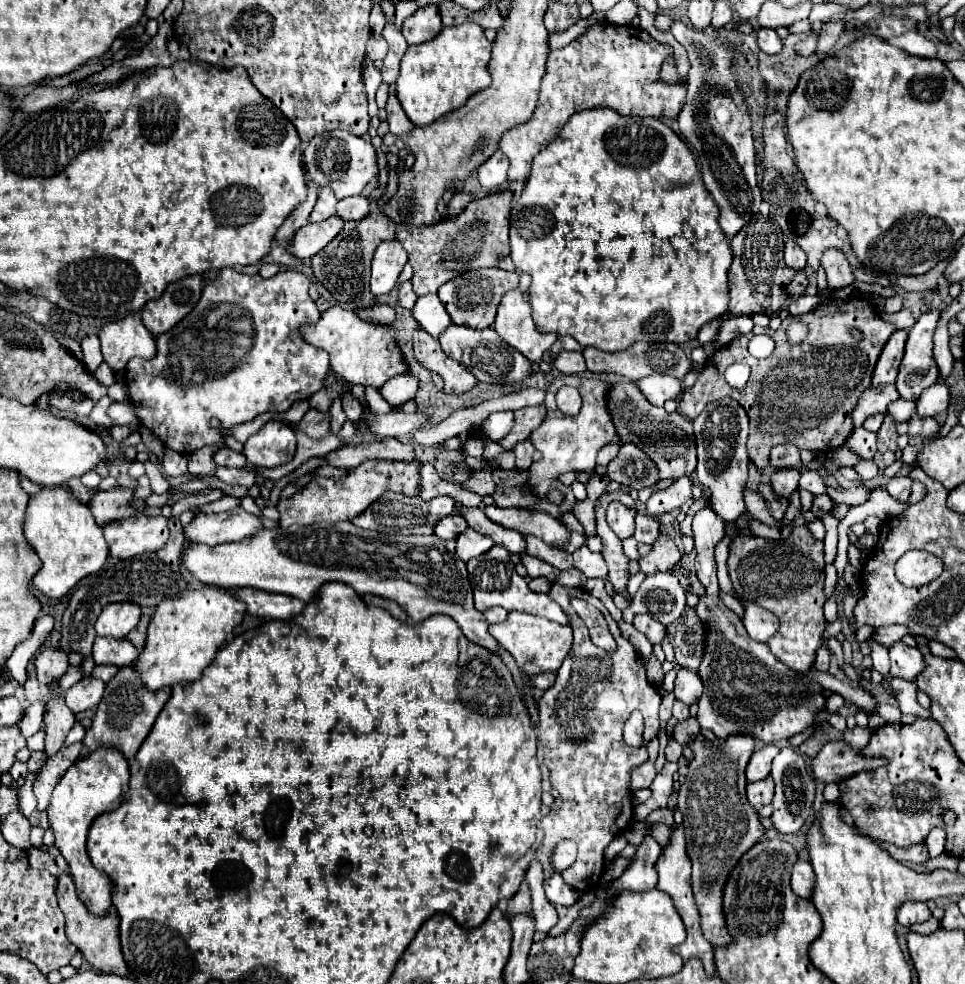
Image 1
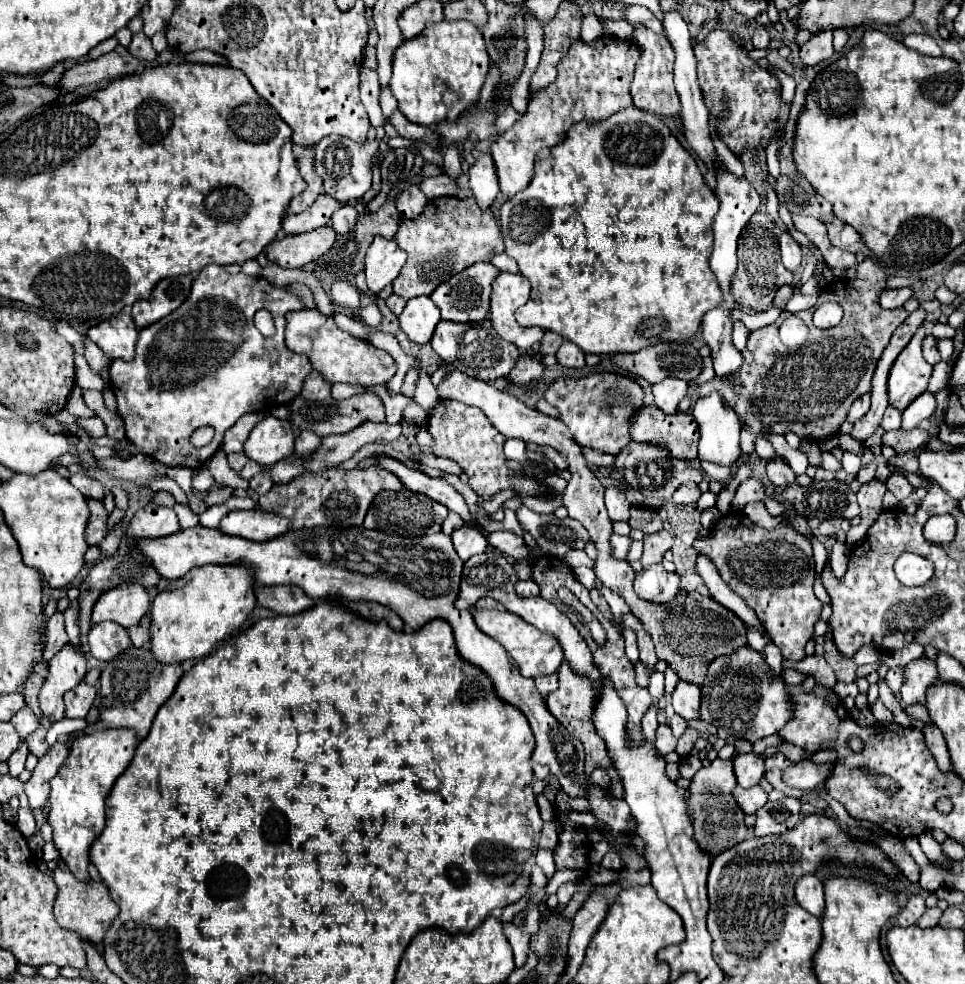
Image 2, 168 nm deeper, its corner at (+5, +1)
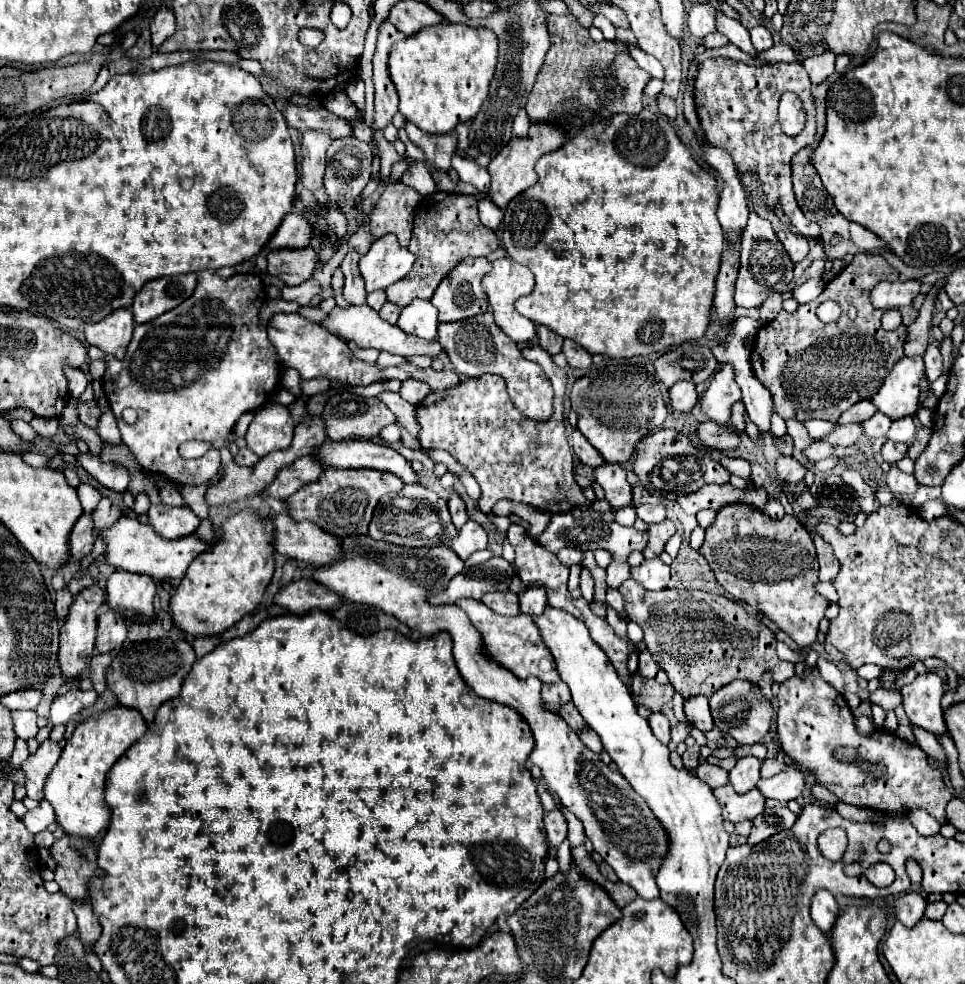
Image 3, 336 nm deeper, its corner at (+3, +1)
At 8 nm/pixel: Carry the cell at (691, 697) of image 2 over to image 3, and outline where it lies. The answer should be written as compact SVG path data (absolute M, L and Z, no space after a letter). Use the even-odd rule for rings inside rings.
M692 696L684 700L684 714L686 718L700 730L712 730L712 716L708 708L708 698L704 696Z

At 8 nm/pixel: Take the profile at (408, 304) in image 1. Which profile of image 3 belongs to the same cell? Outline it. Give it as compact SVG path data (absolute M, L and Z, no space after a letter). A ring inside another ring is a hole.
M384 302L384 306L380 308L380 316L384 318L384 320L388 320L388 322L392 322L392 324L396 324L396 320L398 320L398 316L400 316L400 306L398 304L392 304L392 302Z

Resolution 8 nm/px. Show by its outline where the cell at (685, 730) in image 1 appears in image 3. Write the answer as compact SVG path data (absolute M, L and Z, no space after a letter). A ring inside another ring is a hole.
M690 736L690 738L686 738L686 752L682 754L684 768L694 770L694 768L696 768L696 764L698 764L698 758L700 758L700 746L698 746L698 744L696 744L696 740Z

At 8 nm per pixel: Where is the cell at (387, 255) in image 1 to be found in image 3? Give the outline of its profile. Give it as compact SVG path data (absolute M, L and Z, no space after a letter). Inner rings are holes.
M386 234L372 242L370 250L360 258L360 274L366 282L366 292L386 290L390 284L402 280L414 264L408 248L402 248L394 234Z

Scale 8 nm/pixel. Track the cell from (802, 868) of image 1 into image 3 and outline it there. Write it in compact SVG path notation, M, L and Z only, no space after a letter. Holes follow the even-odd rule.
M818 890L818 892L812 896L810 912L812 912L814 924L816 924L822 932L830 932L830 930L832 930L832 924L834 924L834 920L836 920L836 916L838 916L838 904L836 904L834 896L832 896L828 890Z

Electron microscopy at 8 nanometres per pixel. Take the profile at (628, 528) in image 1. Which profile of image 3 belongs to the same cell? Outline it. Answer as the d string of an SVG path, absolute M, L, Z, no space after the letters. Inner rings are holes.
M604 464L594 470L596 482L604 488L606 500L612 504L614 510L624 508L624 506L634 506L632 500L632 488L626 480L626 472L620 464Z

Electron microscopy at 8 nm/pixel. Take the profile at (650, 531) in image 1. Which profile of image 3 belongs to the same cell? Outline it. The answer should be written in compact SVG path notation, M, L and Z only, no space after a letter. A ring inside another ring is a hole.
M636 506L636 516L646 524L658 524L666 518L666 510L664 506Z

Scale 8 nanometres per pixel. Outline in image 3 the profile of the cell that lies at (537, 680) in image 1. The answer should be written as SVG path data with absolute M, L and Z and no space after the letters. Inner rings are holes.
M560 680L560 682L554 682L554 684L542 684L542 700L552 708L566 704L570 700L566 682Z

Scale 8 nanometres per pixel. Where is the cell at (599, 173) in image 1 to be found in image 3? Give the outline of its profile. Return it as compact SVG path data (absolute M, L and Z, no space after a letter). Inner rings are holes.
M642 108L640 114L614 114L608 120L598 120L586 124L562 148L544 154L536 162L536 174L540 176L536 186L524 190L516 200L510 202L502 226L502 244L510 258L530 268L536 276L534 290L520 298L514 306L516 310L536 324L544 324L562 338L570 338L584 346L590 354L604 354L610 358L634 358L634 356L652 356L662 354L670 346L678 346L690 340L698 340L710 322L714 280L720 268L720 254L724 250L724 232L716 218L718 210L718 190L716 180L708 174L698 162L690 156L688 148L680 142L670 122L648 108Z

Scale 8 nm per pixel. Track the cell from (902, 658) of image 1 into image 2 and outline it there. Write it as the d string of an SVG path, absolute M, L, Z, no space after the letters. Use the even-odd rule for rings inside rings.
M920 658L906 664L900 698L904 704L926 704L926 690L938 680L936 664Z

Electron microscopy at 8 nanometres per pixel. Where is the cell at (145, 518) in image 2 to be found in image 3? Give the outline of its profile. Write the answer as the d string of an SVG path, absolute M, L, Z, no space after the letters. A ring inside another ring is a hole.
M160 504L160 506L152 506L148 510L148 524L160 536L164 536L168 540L176 540L176 538L194 534L200 524L200 518L188 506L172 508L172 506Z

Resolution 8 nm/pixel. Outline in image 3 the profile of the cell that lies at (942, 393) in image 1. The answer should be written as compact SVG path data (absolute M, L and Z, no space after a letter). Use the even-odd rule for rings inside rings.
M912 416L894 420L888 430L888 440L894 440L894 442L910 442L914 436L916 436L916 426Z

